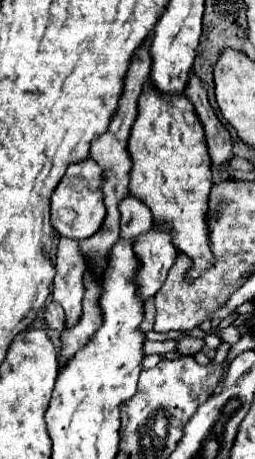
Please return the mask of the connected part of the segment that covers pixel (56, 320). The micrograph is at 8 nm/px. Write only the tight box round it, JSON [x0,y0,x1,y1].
[45,302,65,330]

